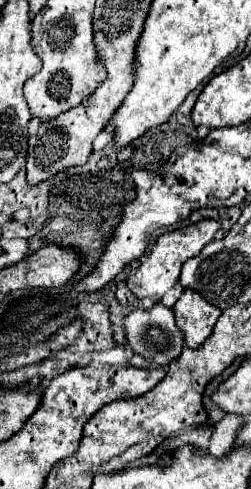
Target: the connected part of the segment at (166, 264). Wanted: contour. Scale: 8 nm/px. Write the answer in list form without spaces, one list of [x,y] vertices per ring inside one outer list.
[[[202,220],[172,232],[164,232],[162,236],[156,238],[150,256],[128,276],[126,284],[128,288],[138,296],[138,298],[150,298],[152,302],[160,302],[162,296],[176,284],[180,270],[184,266],[184,262],[196,254],[200,254],[200,250],[214,240],[214,234],[218,232],[220,224],[216,220]]]

